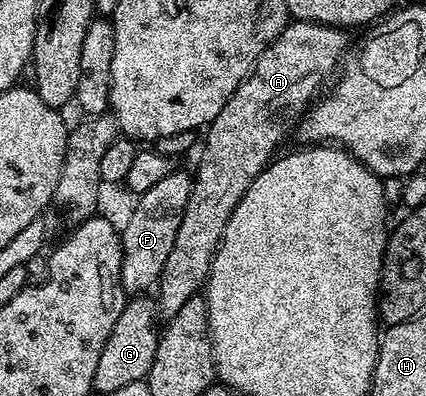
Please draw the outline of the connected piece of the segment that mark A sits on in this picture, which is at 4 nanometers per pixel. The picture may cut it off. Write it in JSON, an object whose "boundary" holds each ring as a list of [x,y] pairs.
{"boundary":[[[303,20],[287,23],[286,29],[258,55],[250,75],[234,91],[232,98],[224,102],[224,110],[220,110],[205,129],[206,141],[200,144],[202,157],[198,160],[198,169],[192,172],[190,201],[156,285],[159,317],[174,316],[184,302],[205,289],[218,244],[228,226],[228,218],[232,218],[232,210],[236,210],[255,176],[260,175],[279,151],[278,143],[289,132],[291,135],[307,108],[319,99],[326,79],[339,71],[348,52],[346,36],[343,29],[327,24]]]}

